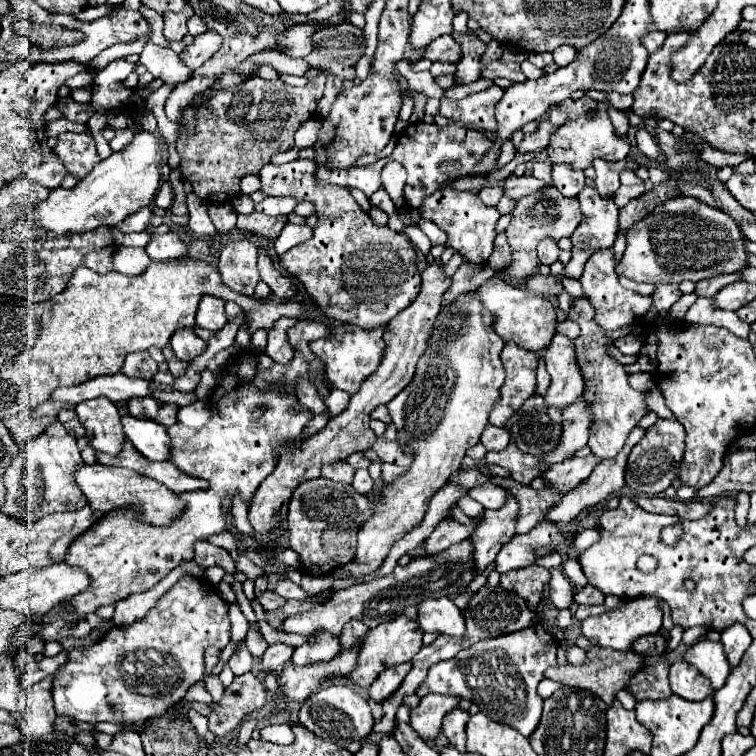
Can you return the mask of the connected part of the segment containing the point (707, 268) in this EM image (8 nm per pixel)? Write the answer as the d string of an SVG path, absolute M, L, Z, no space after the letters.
M676 198L660 204L634 224L626 234L626 252L616 264L616 274L626 276L636 282L682 282L682 280L704 280L710 276L736 272L746 266L746 248L742 242L742 232L734 220L696 200L696 198Z

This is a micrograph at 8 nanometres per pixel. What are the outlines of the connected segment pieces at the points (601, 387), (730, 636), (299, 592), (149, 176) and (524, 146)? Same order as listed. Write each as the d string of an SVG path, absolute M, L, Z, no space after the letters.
M580 296L580 298L574 298L572 308L568 312L568 320L576 322L580 326L580 336L574 338L574 356L584 374L586 384L584 384L582 396L592 414L588 446L592 448L592 454L596 454L600 458L614 458L622 450L630 430L646 414L650 392L640 392L630 386L624 366L614 356L608 354L608 346L614 344L614 340L608 338L606 330L596 324L594 312L596 312L596 308L590 304L590 300Z
M734 624L722 632L722 646L732 668L740 664L742 654L746 652L750 644L752 644L752 636L746 632L742 624Z
M282 580L282 582L278 582L276 588L274 588L274 592L280 594L280 596L286 596L286 598L296 598L296 600L308 598L308 594L306 594L300 586L296 586L292 580Z
M136 132L134 140L122 152L116 152L108 160L96 164L94 170L72 190L54 188L48 200L30 206L28 210L32 214L32 222L40 228L46 228L54 236L82 234L100 226L120 224L130 214L154 202L156 192L160 188L160 154L162 158L168 158L166 140L160 134Z
M542 120L538 124L538 130L532 132L532 134L524 134L520 146L516 148L516 154L528 154L528 152L540 152L548 146L550 142L550 136L554 132L554 124L550 124L548 120Z

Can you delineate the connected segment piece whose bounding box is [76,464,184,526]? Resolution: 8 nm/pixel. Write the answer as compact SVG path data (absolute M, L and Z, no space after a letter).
M80 464L76 470L76 484L88 498L88 506L94 508L94 512L110 512L128 508L134 504L134 508L140 508L144 514L144 520L150 524L170 524L178 512L182 512L182 502L170 492L166 486L140 476L128 468L114 468L114 466L102 466L102 464Z

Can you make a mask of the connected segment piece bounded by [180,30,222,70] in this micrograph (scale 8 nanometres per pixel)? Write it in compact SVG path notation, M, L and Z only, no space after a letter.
M212 30L204 32L204 34L198 34L198 36L194 36L194 42L182 50L180 58L188 68L196 70L220 48L220 44L222 44L220 36Z

